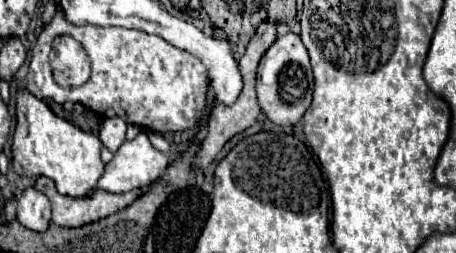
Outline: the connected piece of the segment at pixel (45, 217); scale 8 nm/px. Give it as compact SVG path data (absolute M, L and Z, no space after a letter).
M33 187L25 189L17 205L17 219L21 225L25 225L31 231L37 231L37 233L47 231L51 225L49 199L43 193L35 191Z

